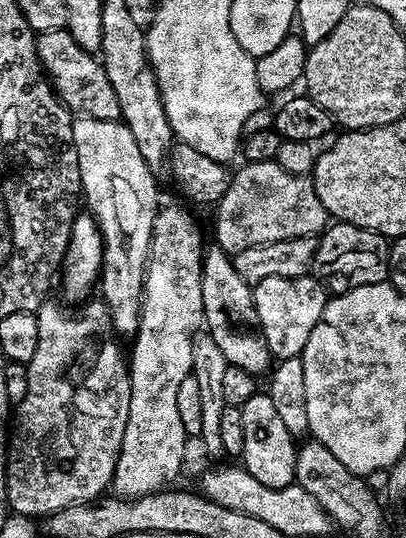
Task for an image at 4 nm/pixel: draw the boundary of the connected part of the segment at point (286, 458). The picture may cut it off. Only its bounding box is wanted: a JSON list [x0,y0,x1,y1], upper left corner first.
[239,392,298,490]

